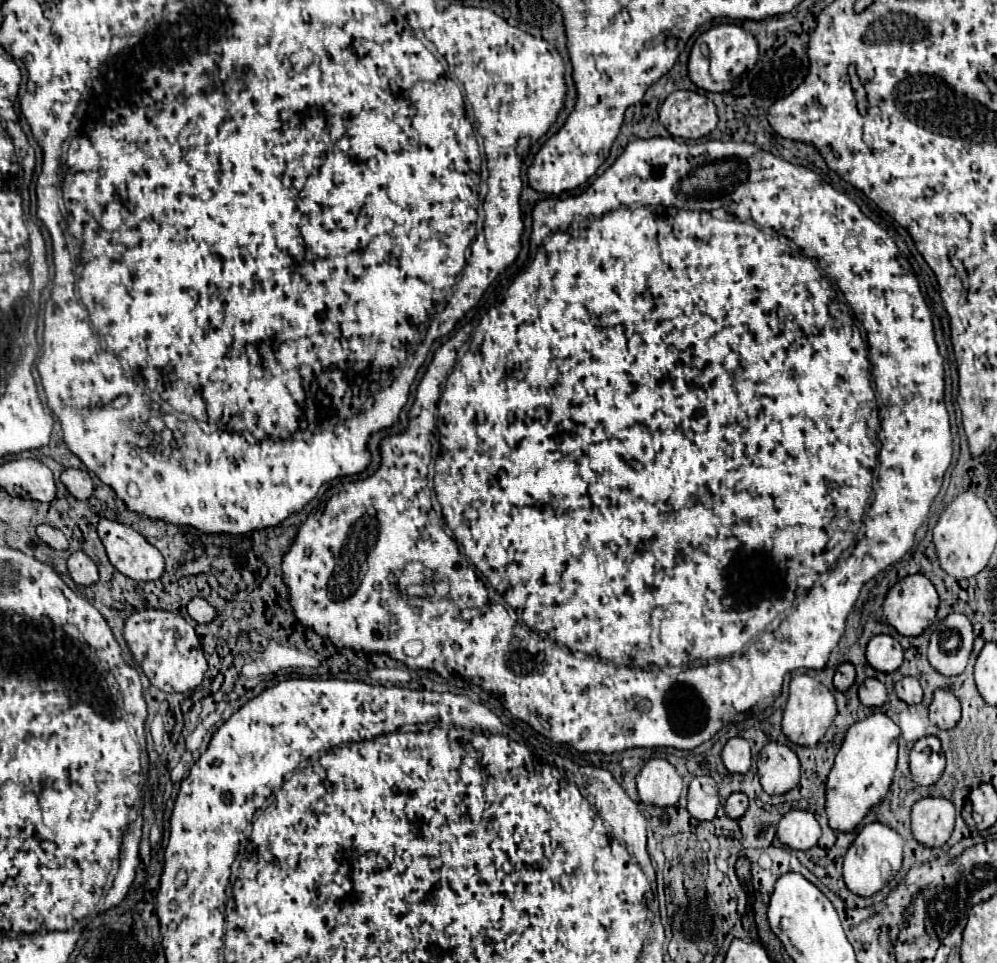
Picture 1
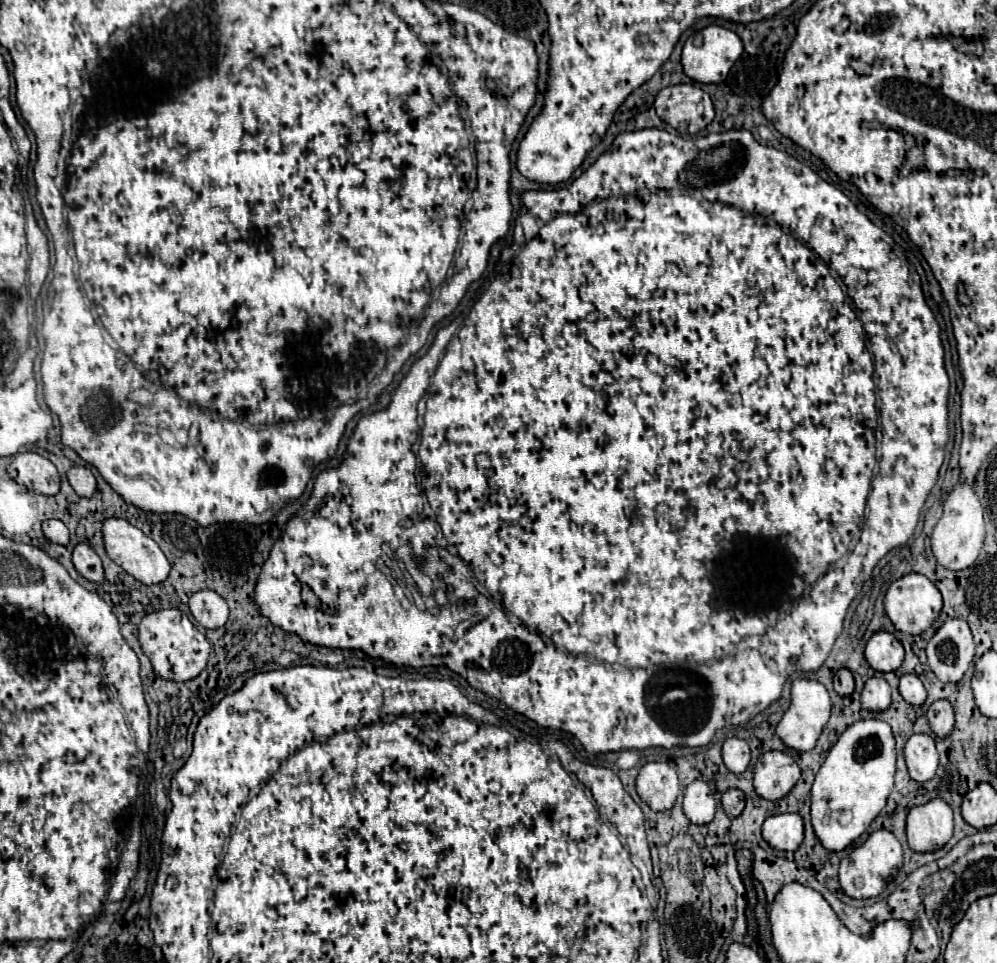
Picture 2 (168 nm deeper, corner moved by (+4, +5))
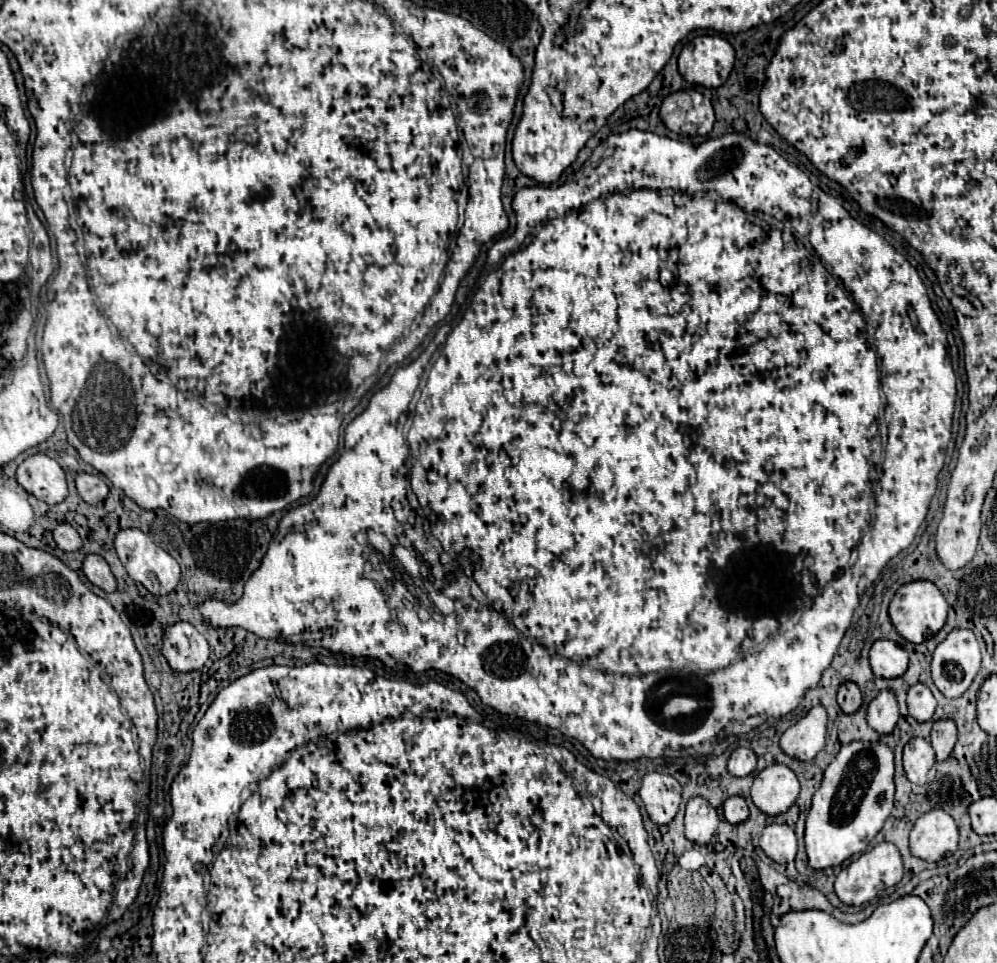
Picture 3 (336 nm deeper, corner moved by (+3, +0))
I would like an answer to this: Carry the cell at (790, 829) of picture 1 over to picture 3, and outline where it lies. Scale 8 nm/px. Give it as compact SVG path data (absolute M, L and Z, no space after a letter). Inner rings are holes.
M769 824L759 836L759 846L773 862L793 862L797 838L793 828L785 824Z

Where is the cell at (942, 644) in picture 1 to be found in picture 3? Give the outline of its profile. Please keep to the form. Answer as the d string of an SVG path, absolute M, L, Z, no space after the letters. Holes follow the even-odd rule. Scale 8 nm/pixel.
M953 630L933 652L931 676L945 698L967 692L981 666L981 652L971 630Z

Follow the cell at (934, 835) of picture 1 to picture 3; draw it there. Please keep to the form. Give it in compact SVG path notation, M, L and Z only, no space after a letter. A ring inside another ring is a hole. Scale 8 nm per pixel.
M943 810L923 814L911 830L911 854L925 862L939 862L957 850L959 830Z

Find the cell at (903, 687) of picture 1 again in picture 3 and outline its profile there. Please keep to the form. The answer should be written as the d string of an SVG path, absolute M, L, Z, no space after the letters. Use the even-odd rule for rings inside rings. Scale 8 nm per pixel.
M915 684L915 686L909 688L907 708L909 708L909 714L917 722L929 722L933 718L933 714L935 714L937 700L933 698L931 690L925 684Z

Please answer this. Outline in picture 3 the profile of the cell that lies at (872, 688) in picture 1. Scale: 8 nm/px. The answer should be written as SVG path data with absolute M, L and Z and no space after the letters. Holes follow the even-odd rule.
M883 690L867 708L867 722L879 734L891 734L899 720L899 706L895 694Z

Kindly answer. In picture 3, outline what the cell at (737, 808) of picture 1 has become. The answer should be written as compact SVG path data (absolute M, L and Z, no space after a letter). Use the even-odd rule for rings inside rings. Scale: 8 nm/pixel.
M731 796L723 804L723 816L729 824L739 824L749 818L749 808L747 802L741 796Z

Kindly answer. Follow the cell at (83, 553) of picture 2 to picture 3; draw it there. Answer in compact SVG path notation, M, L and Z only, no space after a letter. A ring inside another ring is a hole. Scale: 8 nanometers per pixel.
M89 554L83 562L83 572L89 578L89 582L99 586L101 590L105 590L105 592L115 592L117 590L117 580L111 574L111 568L105 562L105 558L101 558L97 554Z

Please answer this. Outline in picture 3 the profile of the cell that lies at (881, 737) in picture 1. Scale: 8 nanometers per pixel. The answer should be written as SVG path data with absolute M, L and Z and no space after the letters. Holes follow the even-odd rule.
M851 742L839 750L837 758L825 770L823 782L813 796L813 804L805 822L805 850L811 868L823 870L823 868L839 866L847 858L851 858L857 852L863 852L869 846L869 842L879 834L879 830L883 828L885 820L893 810L893 794L895 794L893 772L895 772L893 750L887 744Z

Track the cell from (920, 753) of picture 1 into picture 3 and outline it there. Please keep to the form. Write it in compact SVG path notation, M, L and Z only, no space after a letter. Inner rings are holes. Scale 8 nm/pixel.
M913 738L903 748L903 768L913 784L925 784L927 772L935 764L935 752L923 738Z

